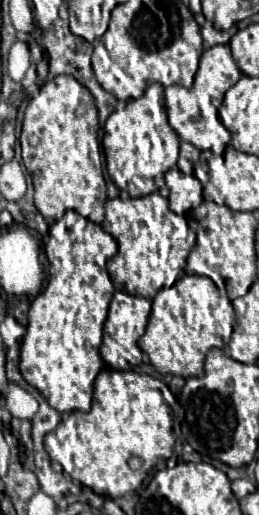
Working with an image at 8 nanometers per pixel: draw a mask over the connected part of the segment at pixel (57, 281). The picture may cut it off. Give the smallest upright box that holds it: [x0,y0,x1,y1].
[21,210,117,412]

